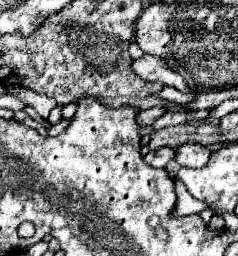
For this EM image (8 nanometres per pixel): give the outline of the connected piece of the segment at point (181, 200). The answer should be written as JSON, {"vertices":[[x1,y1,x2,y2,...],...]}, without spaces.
{"vertices":[[176,179,175,180,175,192,176,192,176,207,174,207,174,215,178,217,178,215,190,215,190,213,200,213,202,209,206,209,208,205,206,203,202,203,202,201,198,201,198,199,194,199,190,193,188,193,188,189,182,185,182,181]]}

